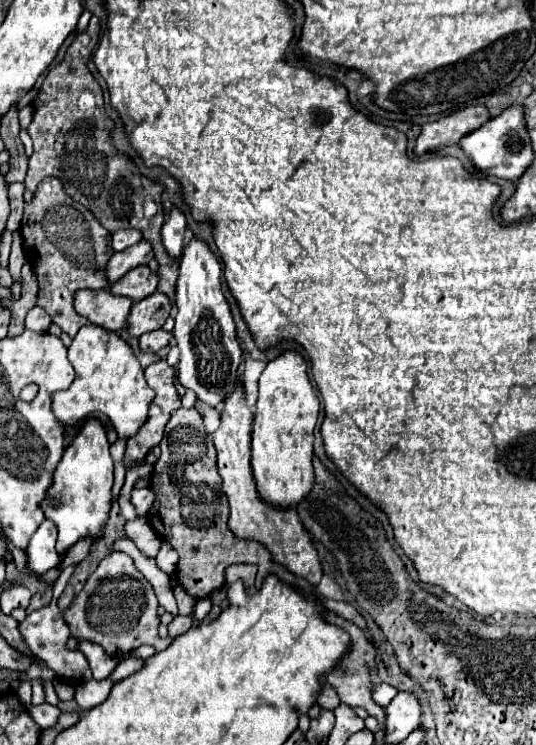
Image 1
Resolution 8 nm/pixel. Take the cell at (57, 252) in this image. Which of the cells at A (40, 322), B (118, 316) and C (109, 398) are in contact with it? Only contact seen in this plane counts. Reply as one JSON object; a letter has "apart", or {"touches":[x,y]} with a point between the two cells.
{"A":{"touches":[47,312]},"B":{"touches":[75,295]},"C":{"touches":[79,329]}}

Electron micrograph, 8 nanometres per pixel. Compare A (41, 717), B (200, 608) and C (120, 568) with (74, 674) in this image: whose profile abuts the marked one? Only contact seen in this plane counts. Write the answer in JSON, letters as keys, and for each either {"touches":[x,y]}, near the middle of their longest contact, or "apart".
{"A":"apart","B":"apart","C":{"touches":[67,625]}}

